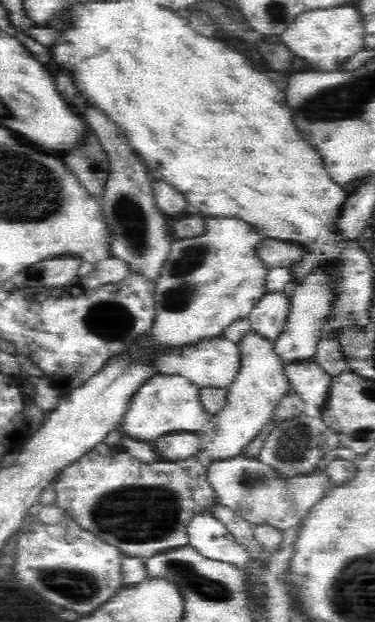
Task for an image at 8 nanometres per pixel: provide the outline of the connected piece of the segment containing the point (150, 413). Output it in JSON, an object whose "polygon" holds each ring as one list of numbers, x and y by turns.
{"polygon":[[165,373,150,379,145,387,134,397,125,422,122,423,123,435,136,437,142,441,152,441,158,435,171,432,195,432,202,429,213,416,201,402,202,388,188,376,177,373]]}

